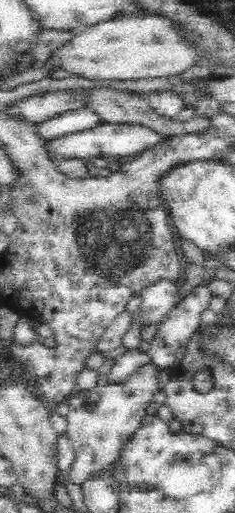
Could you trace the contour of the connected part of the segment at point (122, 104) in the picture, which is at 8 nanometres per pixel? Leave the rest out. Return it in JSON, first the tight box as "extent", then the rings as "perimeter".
{"extent":[89,87,211,136],"perimeter":[[[110,87],[93,88],[89,92],[89,108],[99,114],[103,123],[118,123],[118,124],[142,124],[155,130],[162,136],[176,136],[176,135],[199,135],[200,133],[207,133],[211,129],[211,119],[208,117],[193,117],[189,121],[183,122],[176,120],[176,118],[168,118],[158,116],[152,111],[152,107],[148,104],[147,97],[143,95],[134,95],[130,91],[121,91]]]}

